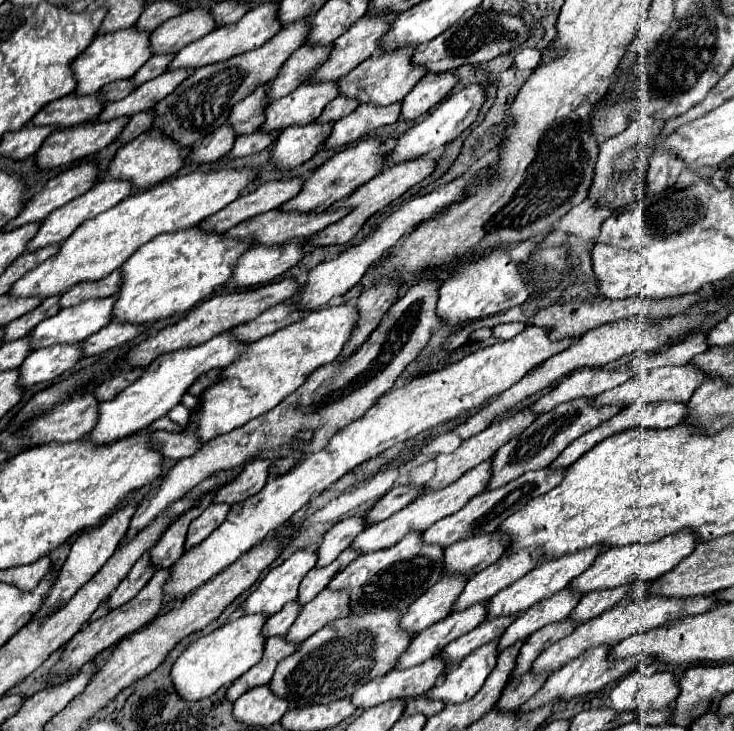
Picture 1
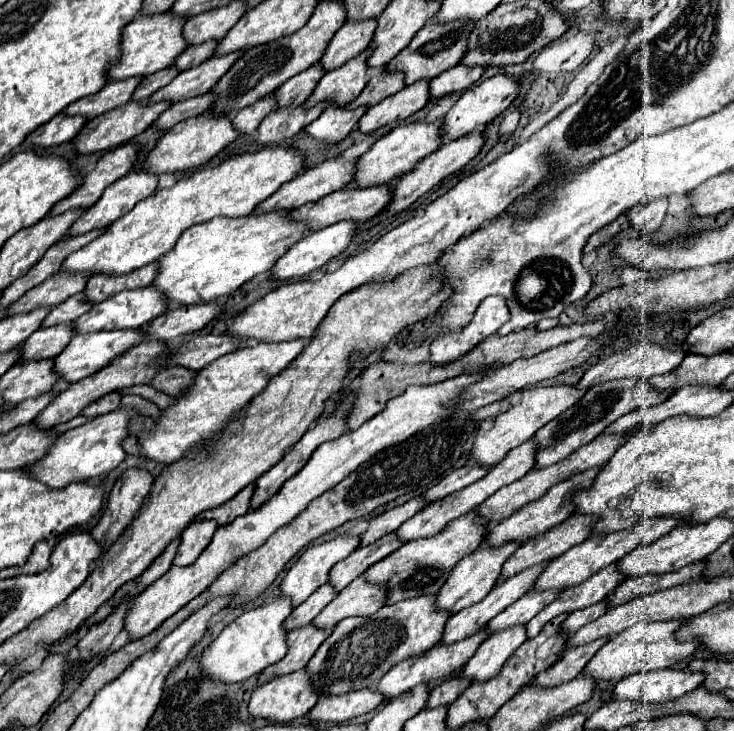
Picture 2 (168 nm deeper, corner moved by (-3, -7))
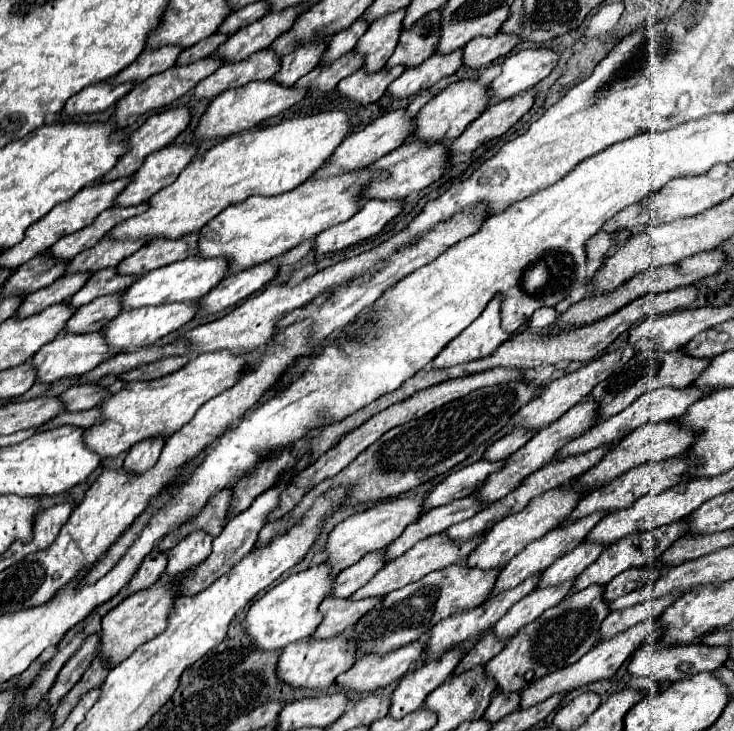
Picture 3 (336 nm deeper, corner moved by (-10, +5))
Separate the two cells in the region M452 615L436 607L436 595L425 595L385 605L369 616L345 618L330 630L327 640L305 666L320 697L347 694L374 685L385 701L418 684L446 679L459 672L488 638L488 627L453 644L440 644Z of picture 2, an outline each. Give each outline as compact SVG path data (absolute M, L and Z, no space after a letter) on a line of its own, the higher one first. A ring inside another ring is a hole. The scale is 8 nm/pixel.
M425 595L385 605L369 616L345 618L330 630L327 640L319 646L319 651L315 652L304 670L311 673L312 685L320 691L320 697L347 694L354 690L370 688L371 685L376 686L397 663L411 656L423 654L440 643L447 620L451 615L451 612L436 607L436 595Z
M482 626L478 632L467 636L459 642L453 644L436 644L434 648L426 650L423 654L417 656L411 656L397 663L394 668L391 668L390 672L381 678L378 684L375 686L378 692L380 692L385 701L396 698L406 692L412 690L414 686L418 684L429 684L433 680L446 679L450 675L454 675L455 672L459 672L465 667L465 664L469 662L469 659L477 652L479 646L483 644L483 641L488 638L488 627Z

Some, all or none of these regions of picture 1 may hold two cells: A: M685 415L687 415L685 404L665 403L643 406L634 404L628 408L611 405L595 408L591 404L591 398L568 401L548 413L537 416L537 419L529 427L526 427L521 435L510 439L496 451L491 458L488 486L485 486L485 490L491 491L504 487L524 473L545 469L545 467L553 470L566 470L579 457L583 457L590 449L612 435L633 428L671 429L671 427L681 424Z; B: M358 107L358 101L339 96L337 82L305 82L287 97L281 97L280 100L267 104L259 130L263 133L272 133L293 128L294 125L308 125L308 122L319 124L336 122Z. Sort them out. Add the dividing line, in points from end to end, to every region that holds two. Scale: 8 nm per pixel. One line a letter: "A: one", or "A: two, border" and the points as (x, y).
A: two, border (620, 408), (605, 421), (578, 436), (549, 466)
B: two, border (338, 96), (333, 98), (323, 108), (315, 121)

